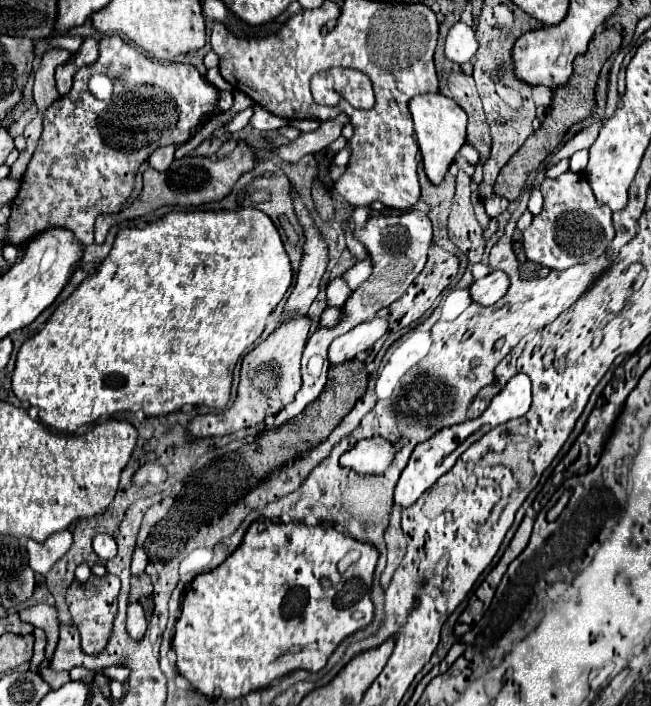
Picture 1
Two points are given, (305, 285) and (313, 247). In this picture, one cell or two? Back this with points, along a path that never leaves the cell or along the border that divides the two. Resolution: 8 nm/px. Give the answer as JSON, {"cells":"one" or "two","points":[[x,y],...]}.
{"cells":"one","points":[[308,279]]}

